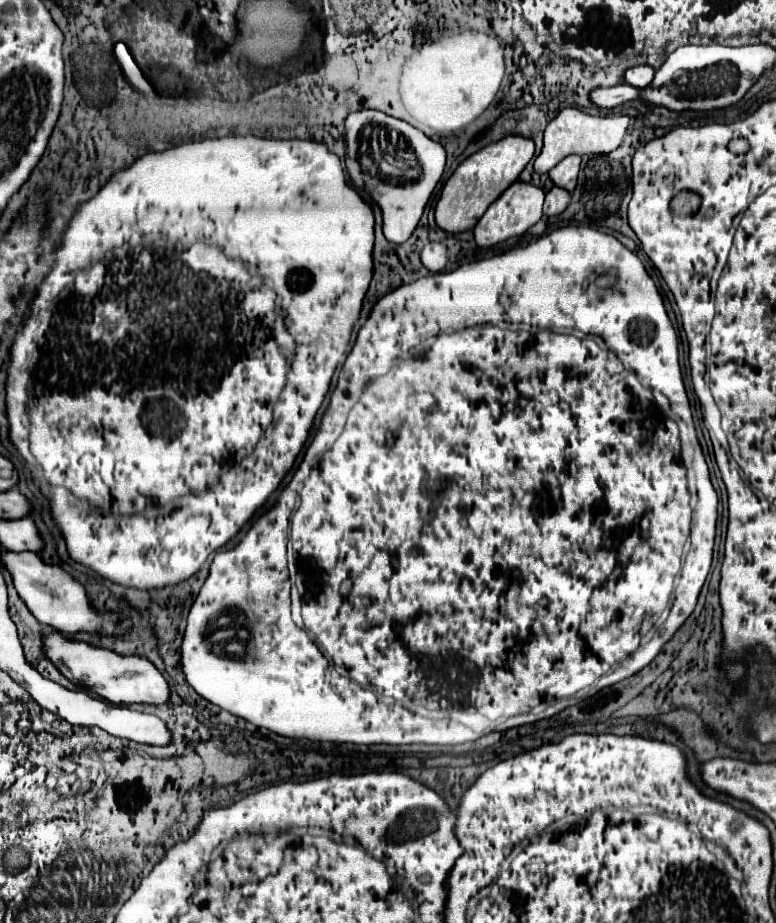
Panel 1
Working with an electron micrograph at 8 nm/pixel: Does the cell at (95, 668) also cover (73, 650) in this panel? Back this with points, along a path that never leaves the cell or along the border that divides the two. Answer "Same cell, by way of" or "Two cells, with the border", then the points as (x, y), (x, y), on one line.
Same cell, by way of (85, 656)

